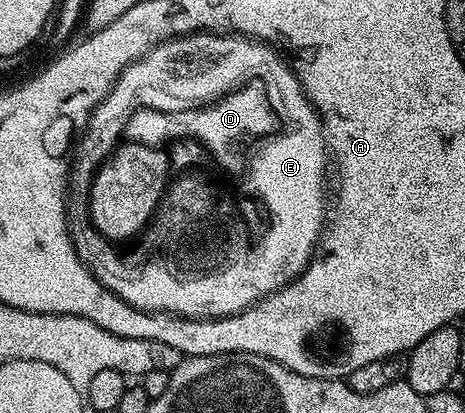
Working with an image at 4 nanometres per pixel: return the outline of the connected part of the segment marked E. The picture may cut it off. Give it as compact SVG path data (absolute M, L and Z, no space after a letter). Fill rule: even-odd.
M197 31L191 35L177 37L164 44L156 46L149 53L144 54L139 61L129 65L124 74L118 78L116 85L109 91L108 96L101 101L100 106L92 113L86 126L84 138L79 141L74 149L74 156L70 161L68 179L66 182L66 216L70 226L73 241L79 243L90 225L89 193L93 177L110 157L110 154L121 144L120 125L124 125L124 117L129 111L136 109L136 105L165 105L167 109L179 109L181 106L198 105L200 101L209 101L220 97L221 93L229 93L230 88L243 82L259 83L265 81L273 85L284 96L284 129L276 141L269 142L269 146L258 146L251 156L255 160L255 175L257 188L264 193L273 211L275 212L275 226L264 241L264 253L261 257L254 257L254 265L228 265L218 269L218 263L200 261L194 255L188 255L188 249L164 249L162 253L152 255L152 263L148 267L90 267L88 270L102 282L112 293L117 293L126 303L135 309L146 309L158 313L174 313L177 316L195 317L197 319L211 319L214 317L235 316L241 308L249 308L261 300L260 281L272 285L273 290L278 290L289 281L299 277L308 267L310 249L308 241L303 235L307 229L323 230L325 220L321 217L307 217L304 213L320 213L324 209L324 157L326 161L326 146L320 118L316 110L307 101L300 88L299 81L292 74L291 68L279 56L275 57L269 46L255 40L245 39L240 35L221 35L216 31ZM226 275L236 275L236 287L212 287L218 279Z

